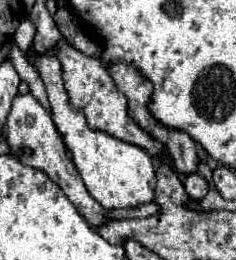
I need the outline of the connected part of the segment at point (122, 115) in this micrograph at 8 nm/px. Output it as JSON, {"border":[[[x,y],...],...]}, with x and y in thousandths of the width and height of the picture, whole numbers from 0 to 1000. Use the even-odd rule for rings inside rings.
{"border":[[[258,158],[250,181],[233,196],[216,196],[208,212],[242,212],[258,250],[267,250],[267,312],[275,312],[275,342],[292,358],[301,404],[318,419],[352,419],[377,488],[394,496],[428,496],[513,542],[538,542],[555,558],[581,558],[597,573],[614,573],[631,596],[682,596],[699,588],[691,550],[674,550],[665,535],[648,535],[640,519],[623,519],[623,504],[606,504],[538,435],[538,373],[487,335],[487,312],[470,304],[453,258],[403,227],[403,219],[369,219],[352,204],[335,204],[326,188],[309,188],[292,165]]]}

